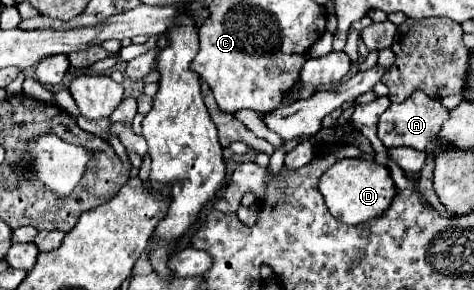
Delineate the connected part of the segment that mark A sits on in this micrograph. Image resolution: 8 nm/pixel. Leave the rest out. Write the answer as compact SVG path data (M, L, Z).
M413 91L411 97L407 97L403 103L391 103L389 109L379 117L379 139L385 147L413 147L419 151L425 151L427 145L437 141L437 135L443 127L443 123L449 119L449 109L435 97L425 95L423 91Z

